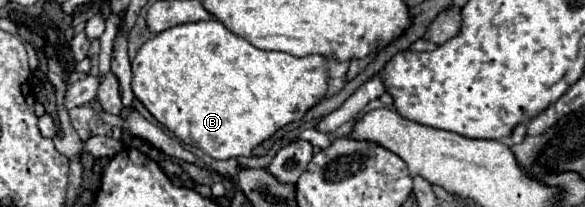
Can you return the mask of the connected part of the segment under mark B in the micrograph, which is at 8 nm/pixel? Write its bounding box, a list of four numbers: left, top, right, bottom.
[133,21,327,159]

